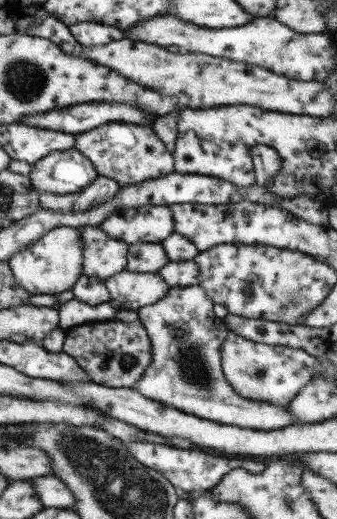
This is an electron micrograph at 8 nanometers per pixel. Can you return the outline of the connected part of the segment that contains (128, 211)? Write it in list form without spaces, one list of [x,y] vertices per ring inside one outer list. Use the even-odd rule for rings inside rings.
[[[146,204],[114,210],[98,225],[110,239],[126,244],[160,243],[173,231],[168,206]]]

